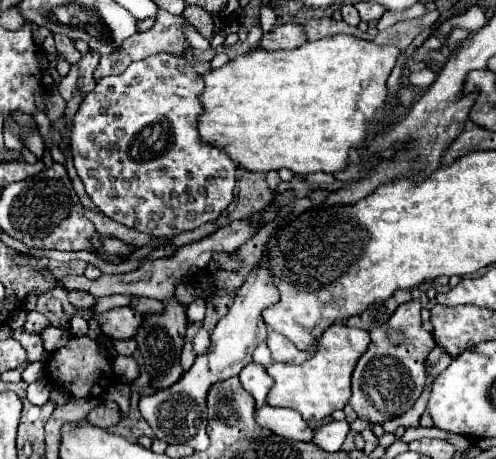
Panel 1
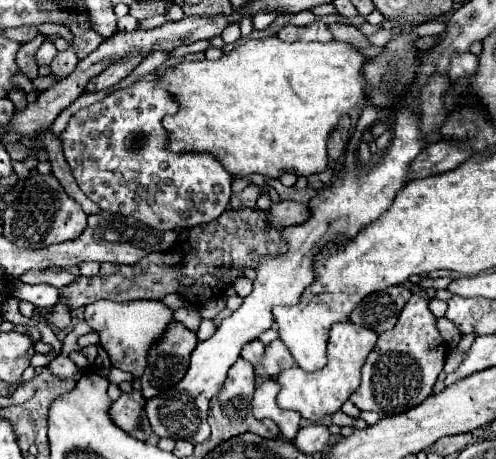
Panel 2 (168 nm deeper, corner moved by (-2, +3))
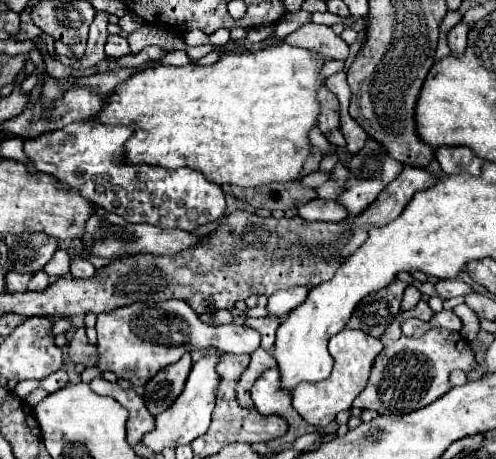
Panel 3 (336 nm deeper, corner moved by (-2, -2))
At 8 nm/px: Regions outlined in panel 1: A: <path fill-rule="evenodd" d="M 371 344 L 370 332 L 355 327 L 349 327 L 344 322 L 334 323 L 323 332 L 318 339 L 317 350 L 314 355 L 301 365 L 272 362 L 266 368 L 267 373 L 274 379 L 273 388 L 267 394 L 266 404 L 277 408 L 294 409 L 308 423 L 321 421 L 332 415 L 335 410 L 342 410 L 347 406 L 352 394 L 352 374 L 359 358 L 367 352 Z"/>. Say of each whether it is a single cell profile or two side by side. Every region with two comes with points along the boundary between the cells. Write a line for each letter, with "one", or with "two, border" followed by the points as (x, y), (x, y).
A: one

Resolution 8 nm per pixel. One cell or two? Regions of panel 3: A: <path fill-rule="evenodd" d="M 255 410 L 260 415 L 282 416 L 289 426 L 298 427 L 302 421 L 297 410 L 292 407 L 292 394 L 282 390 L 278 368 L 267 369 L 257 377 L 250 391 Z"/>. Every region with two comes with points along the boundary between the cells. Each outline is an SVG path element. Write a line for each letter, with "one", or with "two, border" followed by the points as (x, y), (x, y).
A: one

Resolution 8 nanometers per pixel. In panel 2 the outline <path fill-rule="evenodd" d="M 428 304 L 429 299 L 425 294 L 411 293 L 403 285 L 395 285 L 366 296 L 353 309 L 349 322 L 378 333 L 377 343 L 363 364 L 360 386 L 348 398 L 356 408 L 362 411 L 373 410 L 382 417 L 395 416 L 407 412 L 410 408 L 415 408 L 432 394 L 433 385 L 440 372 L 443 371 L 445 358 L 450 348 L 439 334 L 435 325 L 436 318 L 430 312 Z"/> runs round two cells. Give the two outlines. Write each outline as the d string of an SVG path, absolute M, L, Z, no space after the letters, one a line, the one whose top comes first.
M403 285L373 292L359 302L348 321L378 334L386 332L395 327L399 314L411 299L411 295L409 289Z
M412 293L411 299L401 310L395 327L378 334L377 343L363 364L360 386L348 398L356 408L362 411L373 410L373 412L381 414L382 417L395 416L407 412L410 408L415 408L432 394L433 385L435 385L440 372L443 371L445 358L450 352L450 348L439 334L435 325L436 318L430 312L428 304L429 299L425 294Z

